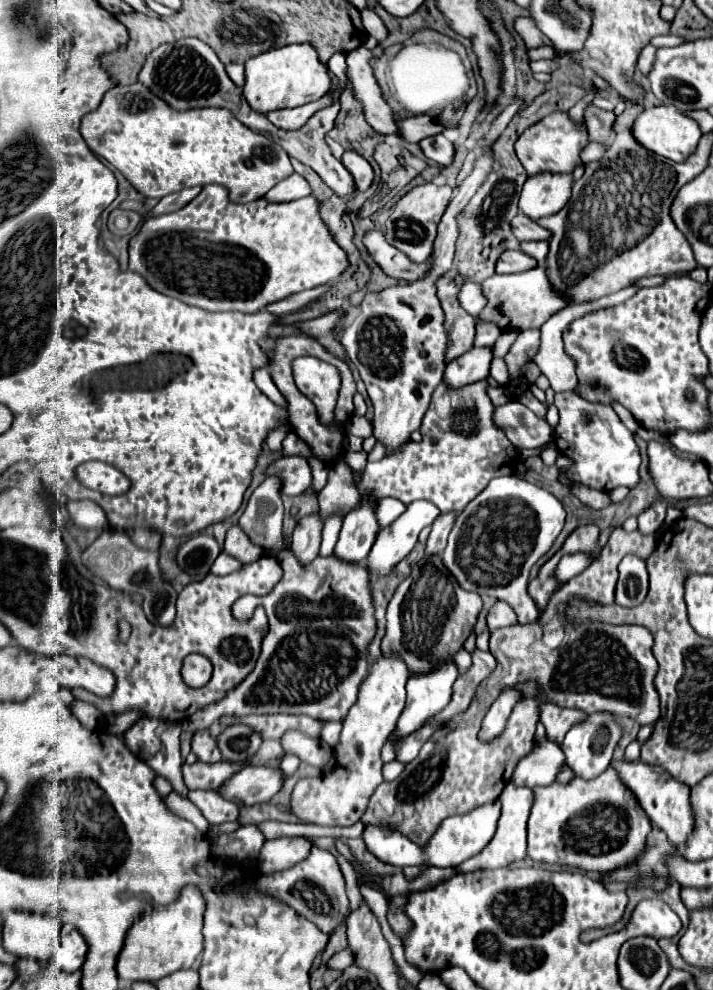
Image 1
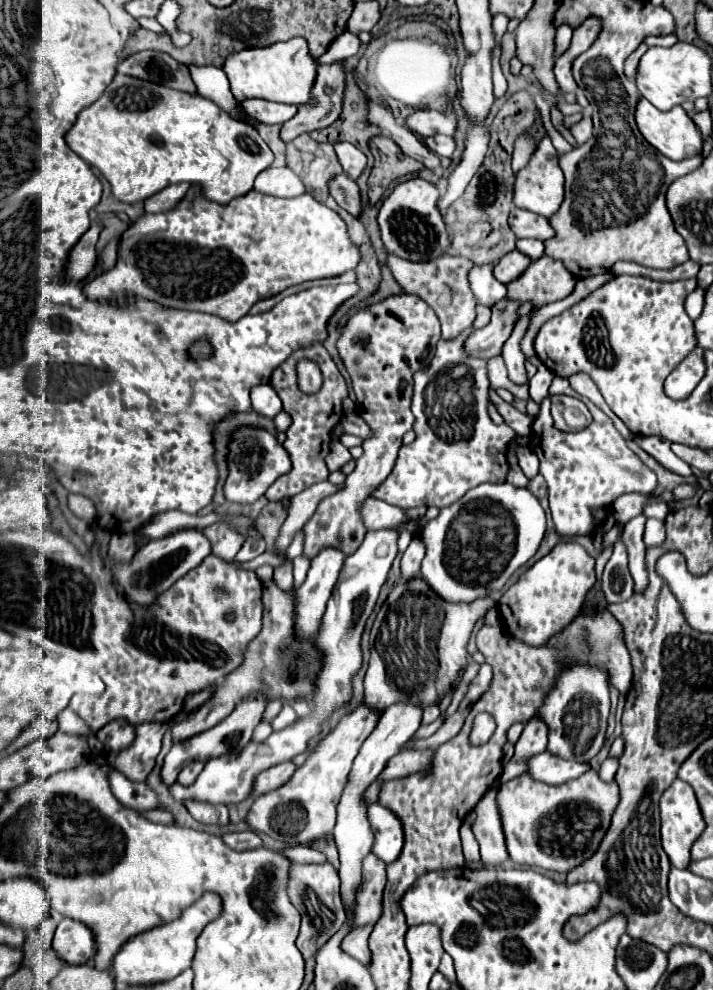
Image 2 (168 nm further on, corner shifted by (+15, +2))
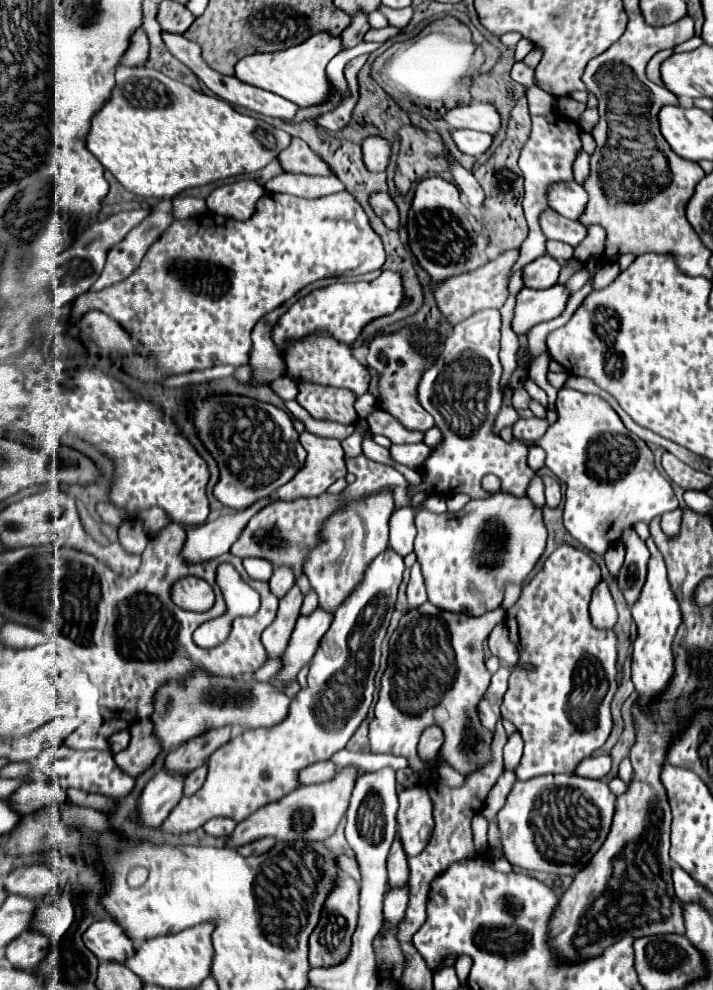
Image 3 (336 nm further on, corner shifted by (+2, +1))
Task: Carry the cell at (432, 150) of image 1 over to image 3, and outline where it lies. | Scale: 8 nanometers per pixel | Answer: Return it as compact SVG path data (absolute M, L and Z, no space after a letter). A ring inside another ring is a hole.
M453 131L451 137L453 137L453 141L461 153L473 155L473 157L483 155L489 149L491 139L493 139L491 135L477 133L477 131Z

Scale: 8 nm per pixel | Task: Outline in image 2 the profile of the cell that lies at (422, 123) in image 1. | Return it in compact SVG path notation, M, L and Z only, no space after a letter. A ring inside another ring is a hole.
M416 110L408 116L408 126L412 132L416 132L422 138L434 136L434 134L454 134L458 124L454 116L446 116L436 110Z

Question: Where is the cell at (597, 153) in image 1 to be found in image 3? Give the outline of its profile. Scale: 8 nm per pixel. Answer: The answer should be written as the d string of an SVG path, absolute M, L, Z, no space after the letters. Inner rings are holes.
M587 109L587 111L581 115L581 119L579 119L579 127L581 127L585 133L591 133L593 127L597 125L597 121L599 121L597 109Z

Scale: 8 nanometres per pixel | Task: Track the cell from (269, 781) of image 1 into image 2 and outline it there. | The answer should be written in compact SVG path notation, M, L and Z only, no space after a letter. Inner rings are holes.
M284 762L284 764L276 764L268 770L264 770L256 782L254 782L254 794L264 794L270 792L278 786L282 786L284 782L288 782L288 778L292 778L292 774L298 770L298 766L294 762Z

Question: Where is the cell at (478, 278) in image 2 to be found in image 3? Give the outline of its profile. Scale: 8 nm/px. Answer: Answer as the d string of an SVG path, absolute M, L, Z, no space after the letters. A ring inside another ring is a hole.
M533 117L533 131L529 141L525 143L525 147L521 149L521 157L519 157L519 167L523 171L525 177L525 197L523 197L523 209L525 209L525 217L527 217L527 225L529 225L529 237L525 239L525 243L519 249L519 259L515 261L515 265L511 267L509 277L521 269L525 263L545 255L545 235L541 233L541 229L537 227L537 215L547 209L547 199L545 199L545 191L547 185L557 183L557 181L569 181L573 179L573 171L571 165L575 161L577 151L581 149L581 141L579 141L579 127L575 123L569 123L567 117Z

